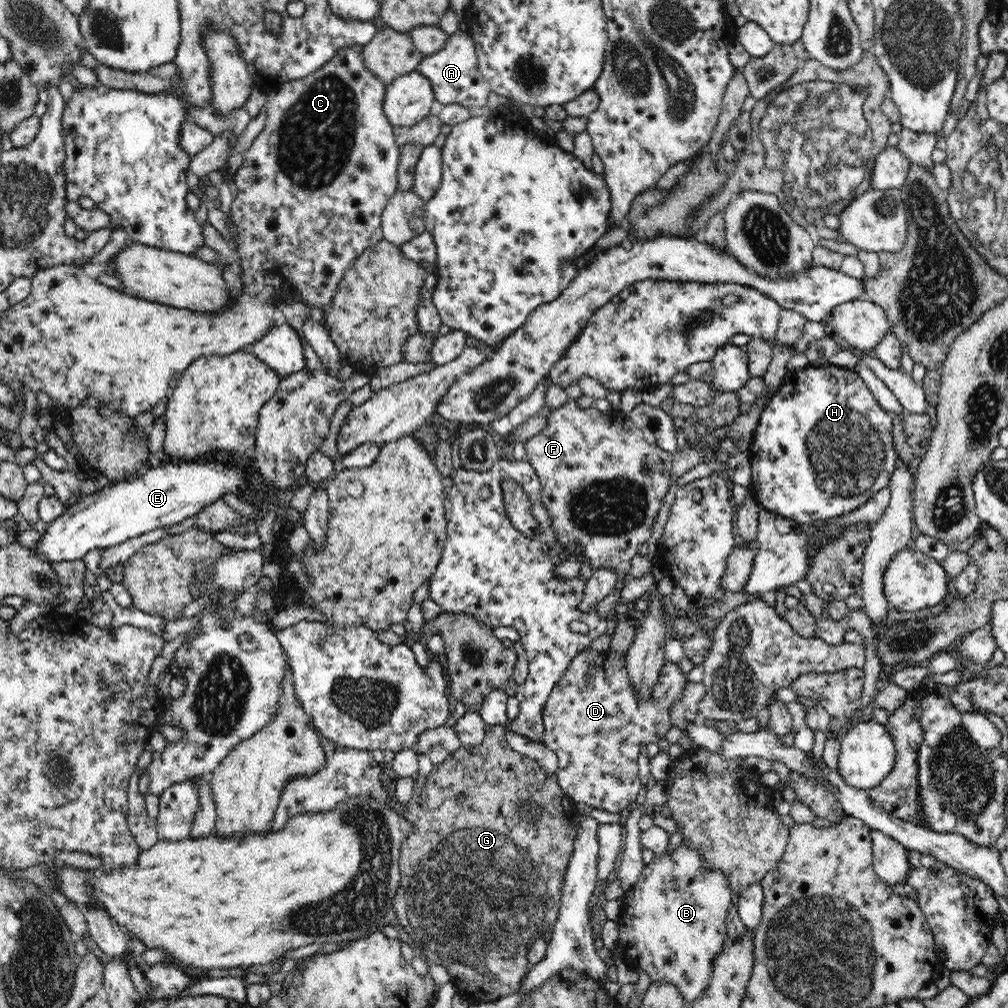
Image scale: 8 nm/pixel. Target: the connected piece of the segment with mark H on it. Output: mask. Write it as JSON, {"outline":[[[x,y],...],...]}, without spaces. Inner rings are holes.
{"outline":[[[826,364],[818,368],[806,366],[804,369],[794,370],[788,381],[780,385],[780,388],[771,396],[771,400],[763,407],[747,455],[750,458],[750,469],[752,469],[749,492],[760,507],[775,515],[792,519],[798,525],[841,517],[856,510],[870,500],[876,492],[888,486],[890,475],[894,472],[894,462],[896,462],[896,451],[892,443],[892,415],[882,410],[856,370],[834,364]]]}

